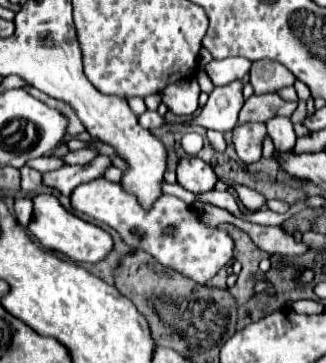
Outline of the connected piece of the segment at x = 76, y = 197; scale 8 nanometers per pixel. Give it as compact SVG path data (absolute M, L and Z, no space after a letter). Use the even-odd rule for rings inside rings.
M100 177L78 185L70 195L70 205L72 209L90 215L92 219L118 231L118 235L130 247L150 253L158 263L180 271L200 285L206 285L218 273L218 269L233 257L234 241L229 233L206 227L182 199L172 195L162 195L152 209L142 209L134 195L124 193L118 183L110 183L108 179ZM168 225L174 225L172 235L164 235Z

